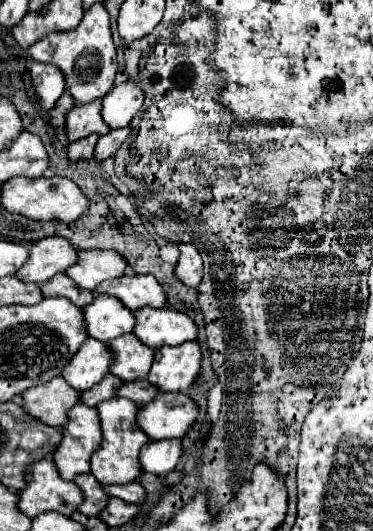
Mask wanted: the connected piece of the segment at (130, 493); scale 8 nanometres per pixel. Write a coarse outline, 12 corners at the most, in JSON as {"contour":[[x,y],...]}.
{"contour":[[138,482],[122,486],[102,486],[108,496],[128,504],[140,504],[146,498]]}

